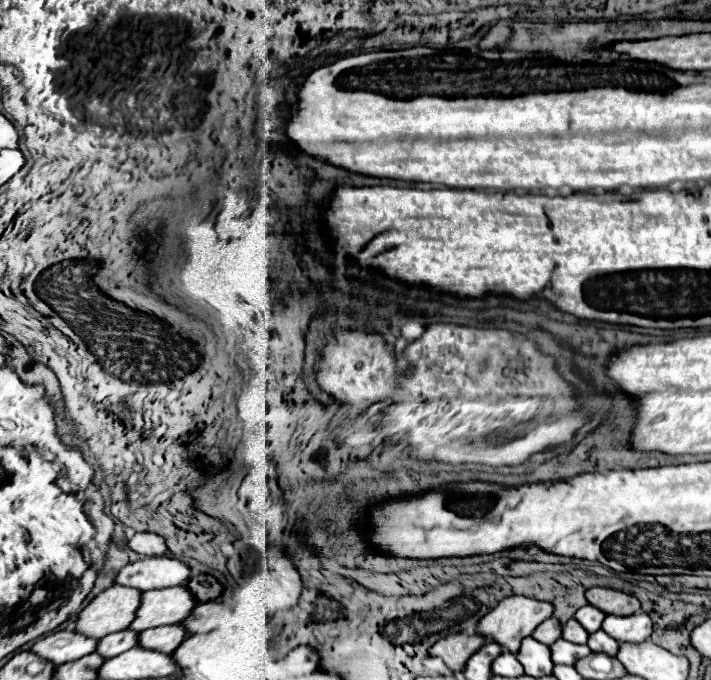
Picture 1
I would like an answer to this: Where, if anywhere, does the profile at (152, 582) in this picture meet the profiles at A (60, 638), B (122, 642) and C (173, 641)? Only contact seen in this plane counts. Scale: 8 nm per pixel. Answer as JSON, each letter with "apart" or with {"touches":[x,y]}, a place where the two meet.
{"A":"apart","B":"apart","C":"apart"}

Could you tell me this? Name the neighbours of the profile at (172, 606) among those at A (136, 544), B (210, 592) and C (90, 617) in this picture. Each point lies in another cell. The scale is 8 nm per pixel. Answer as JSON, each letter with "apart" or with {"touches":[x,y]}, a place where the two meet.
{"A":"apart","B":{"touches":[190,593]},"C":{"touches":[136,610]}}

